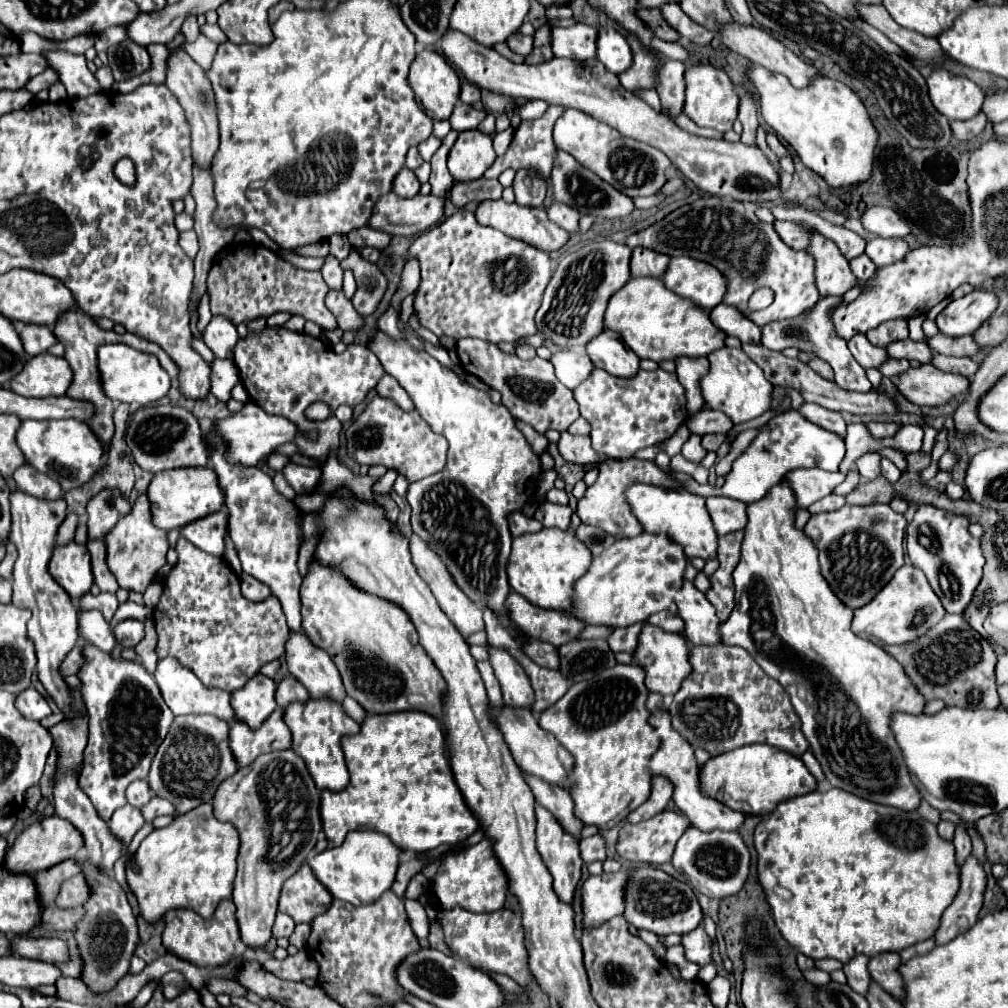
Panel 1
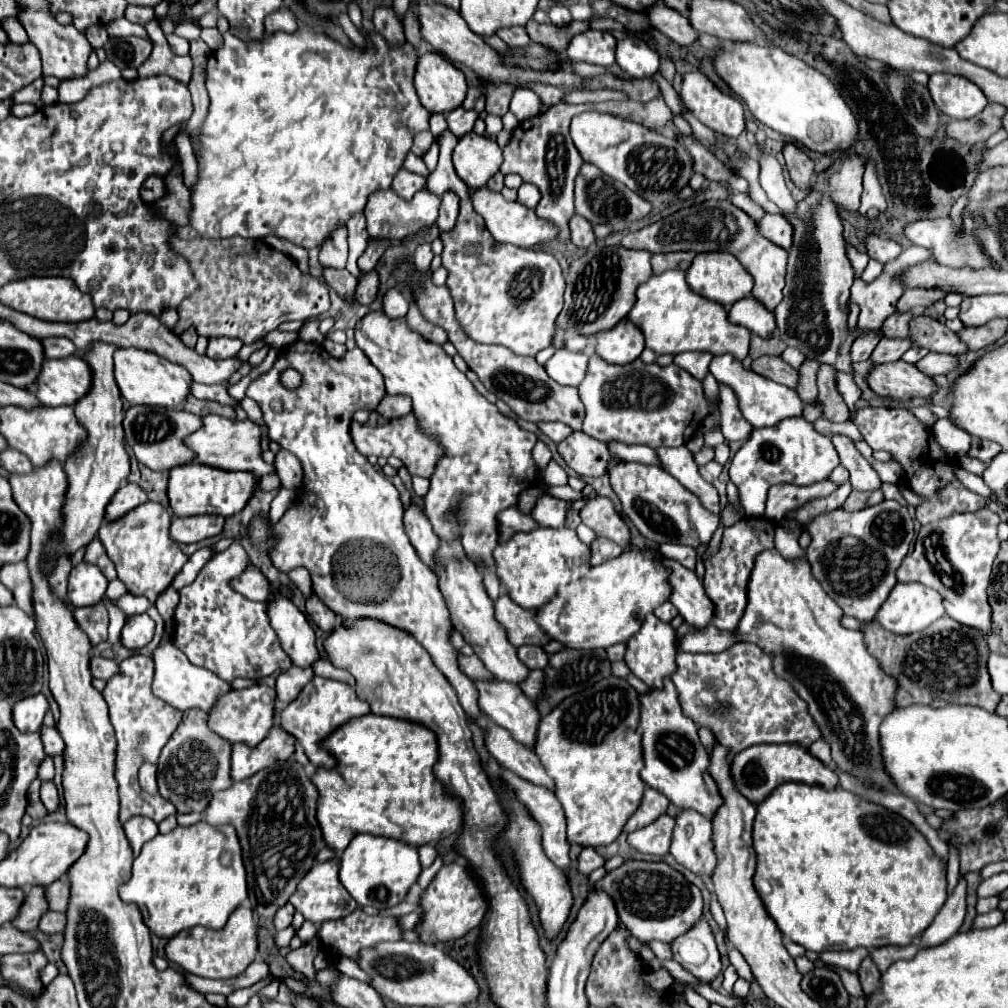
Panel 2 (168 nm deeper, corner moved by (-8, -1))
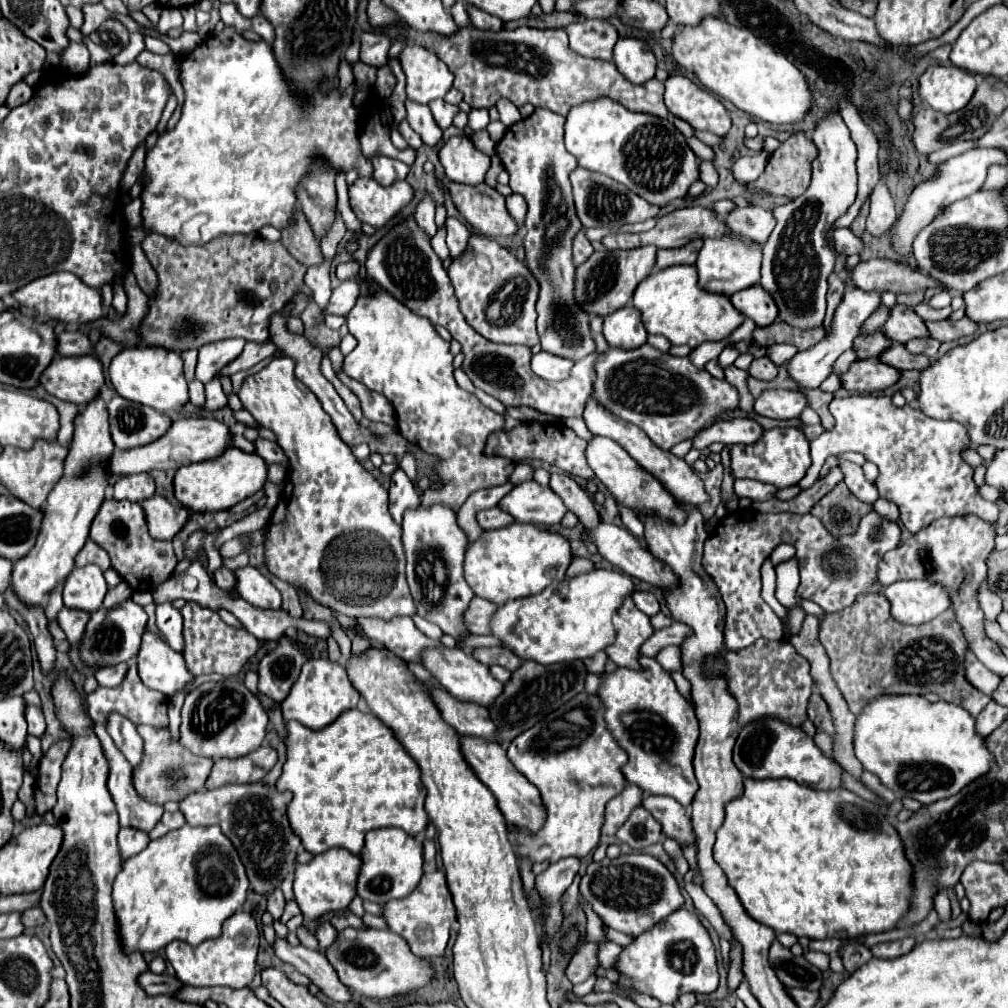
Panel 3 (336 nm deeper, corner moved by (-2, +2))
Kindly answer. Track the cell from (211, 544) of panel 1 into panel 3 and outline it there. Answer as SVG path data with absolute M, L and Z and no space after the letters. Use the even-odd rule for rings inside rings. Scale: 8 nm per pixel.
M155 495L141 505L147 509L147 525L151 529L151 537L159 541L171 541L193 515L191 509L173 505L161 495Z

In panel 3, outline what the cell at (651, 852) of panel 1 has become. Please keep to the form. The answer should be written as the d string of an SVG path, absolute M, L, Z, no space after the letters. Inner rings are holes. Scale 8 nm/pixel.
M635 809L631 817L617 831L617 839L631 849L645 849L661 841L661 825L647 809Z

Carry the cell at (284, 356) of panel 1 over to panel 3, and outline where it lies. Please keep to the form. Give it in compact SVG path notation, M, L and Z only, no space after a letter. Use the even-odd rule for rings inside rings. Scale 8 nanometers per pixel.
M287 355L273 359L265 369L247 377L239 389L243 407L257 423L269 427L277 435L279 447L289 457L289 471L279 499L265 531L263 549L265 565L271 575L287 581L295 589L305 591L315 603L321 603L349 617L393 619L399 615L413 617L417 607L405 579L405 551L401 527L391 519L387 505L387 489L355 459L351 449L341 441L331 417L323 411L321 401L303 381L293 375L295 361Z

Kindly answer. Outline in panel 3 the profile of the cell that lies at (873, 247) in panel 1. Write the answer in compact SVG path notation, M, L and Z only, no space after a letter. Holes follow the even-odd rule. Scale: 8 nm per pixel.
M835 229L833 231L833 247L843 255L857 255L863 251L863 239L859 239L851 229Z

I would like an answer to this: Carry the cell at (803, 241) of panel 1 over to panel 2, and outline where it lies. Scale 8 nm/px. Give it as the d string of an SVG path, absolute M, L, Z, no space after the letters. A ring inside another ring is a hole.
M765 214L759 222L757 222L757 232L761 236L765 236L769 242L789 250L791 248L791 236L793 236L793 228L791 224L781 218L779 214Z

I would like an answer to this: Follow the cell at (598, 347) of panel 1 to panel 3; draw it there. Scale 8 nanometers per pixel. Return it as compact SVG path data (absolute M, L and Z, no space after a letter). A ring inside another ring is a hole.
M631 305L605 317L603 335L611 347L619 349L637 349L647 341L647 331L641 323L639 311Z

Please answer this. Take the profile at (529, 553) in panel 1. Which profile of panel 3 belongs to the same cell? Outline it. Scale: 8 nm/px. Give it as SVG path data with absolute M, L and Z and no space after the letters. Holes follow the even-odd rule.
M513 523L503 529L485 531L475 543L467 547L465 579L475 595L497 605L505 605L509 601L541 593L547 585L555 583L557 587L563 583L571 559L571 545L561 533L539 529L535 525Z

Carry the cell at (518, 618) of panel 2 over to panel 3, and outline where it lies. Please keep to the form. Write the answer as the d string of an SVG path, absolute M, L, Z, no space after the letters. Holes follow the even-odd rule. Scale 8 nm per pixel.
M475 597L467 609L467 627L471 629L471 633L473 635L489 635L491 619L497 609L499 609L499 605L491 603L483 597Z

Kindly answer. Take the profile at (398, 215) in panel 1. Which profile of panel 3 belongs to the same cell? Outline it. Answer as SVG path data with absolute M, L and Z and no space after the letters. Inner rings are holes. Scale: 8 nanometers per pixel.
M357 179L351 187L349 187L349 203L351 203L351 209L353 213L357 215L357 219L361 223L369 223L373 225L375 229L381 229L385 227L395 215L401 213L401 209L405 209L411 201L413 201L413 189L407 181L397 181L395 185L391 187L383 187L379 185L375 179Z

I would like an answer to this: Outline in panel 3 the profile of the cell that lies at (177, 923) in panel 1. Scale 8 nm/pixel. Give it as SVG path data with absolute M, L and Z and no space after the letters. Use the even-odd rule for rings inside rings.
M237 911L223 923L223 933L217 939L207 939L199 943L197 947L191 947L183 941L171 941L165 947L165 957L173 965L179 981L193 987L213 987L213 985L225 985L225 987L247 987L257 971L257 957L261 931L258 923L250 912Z

